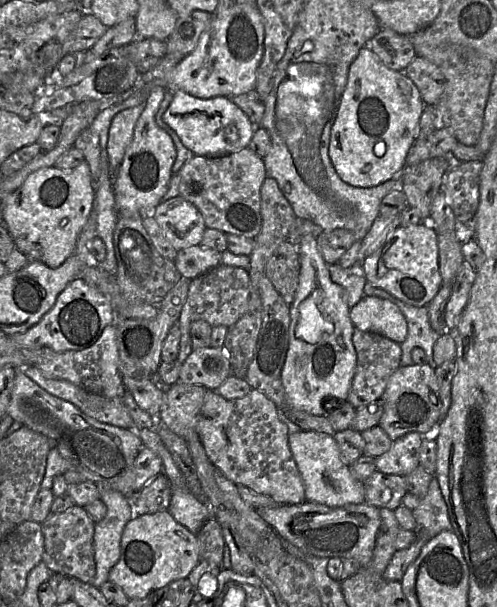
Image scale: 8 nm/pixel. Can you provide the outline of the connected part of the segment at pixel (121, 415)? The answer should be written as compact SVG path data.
M24 367L23 371L42 389L72 403L85 415L102 423L135 430L135 423L122 397L106 398L88 393L67 380L48 378L36 367Z

